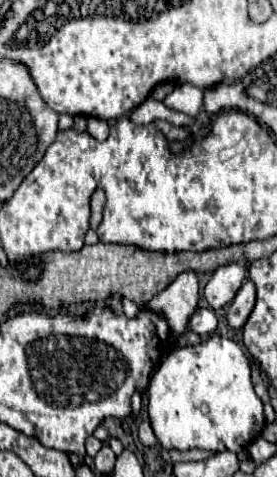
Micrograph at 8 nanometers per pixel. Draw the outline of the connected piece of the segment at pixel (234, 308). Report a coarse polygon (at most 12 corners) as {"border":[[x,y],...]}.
{"border":[[247,279],[229,311],[229,325],[243,327],[255,307],[255,285]]}

